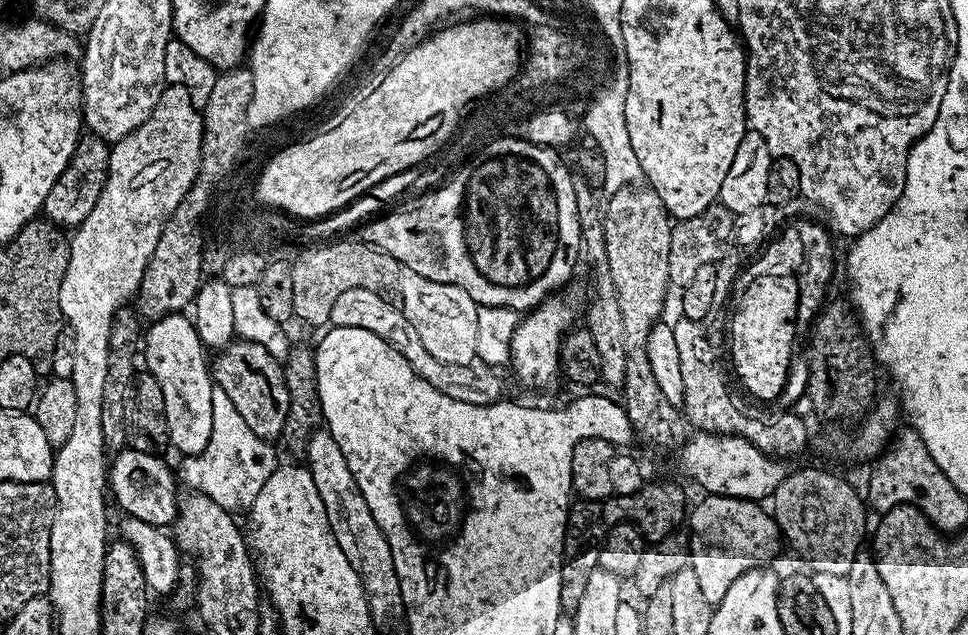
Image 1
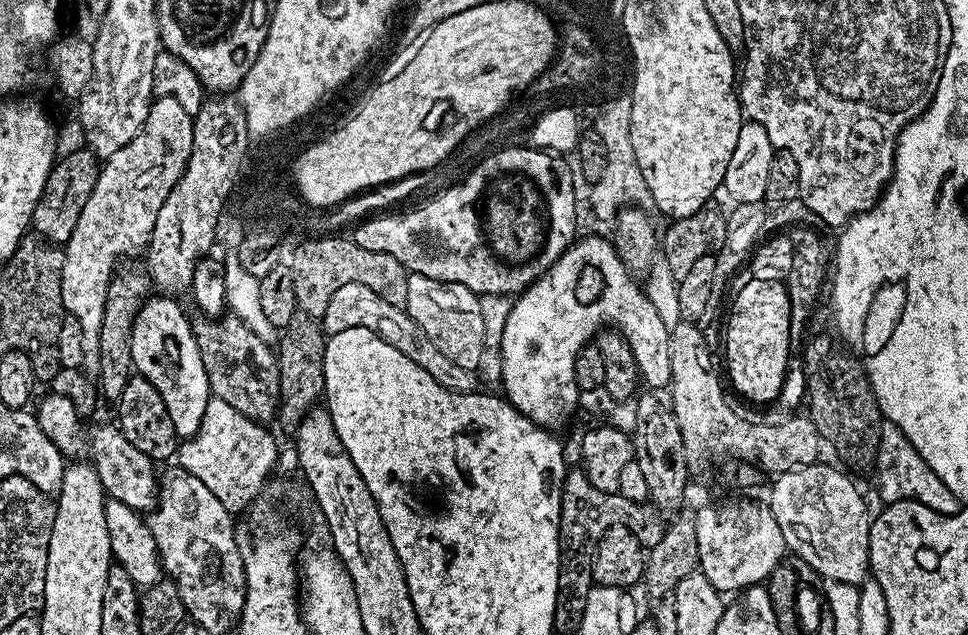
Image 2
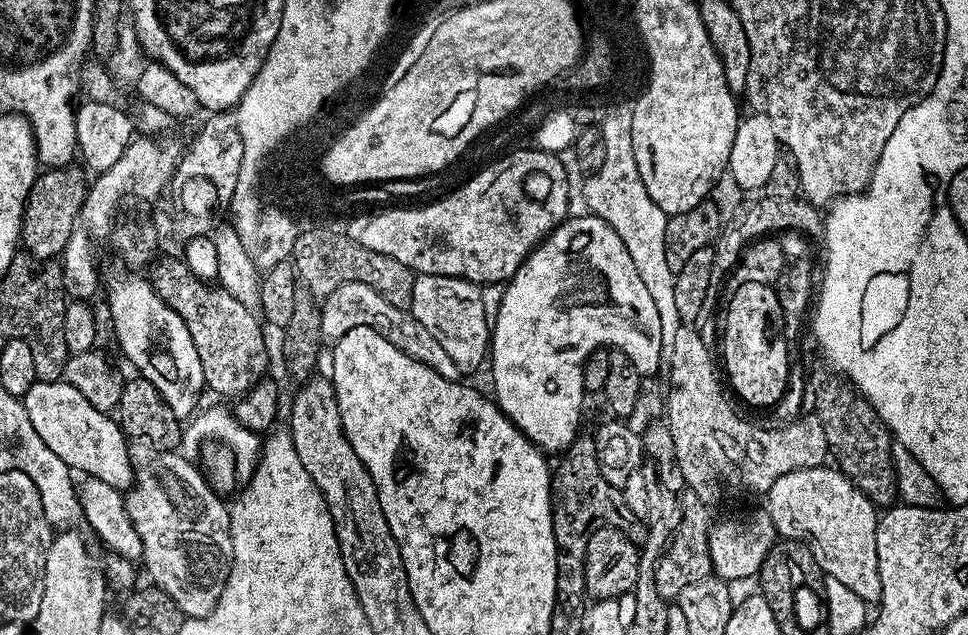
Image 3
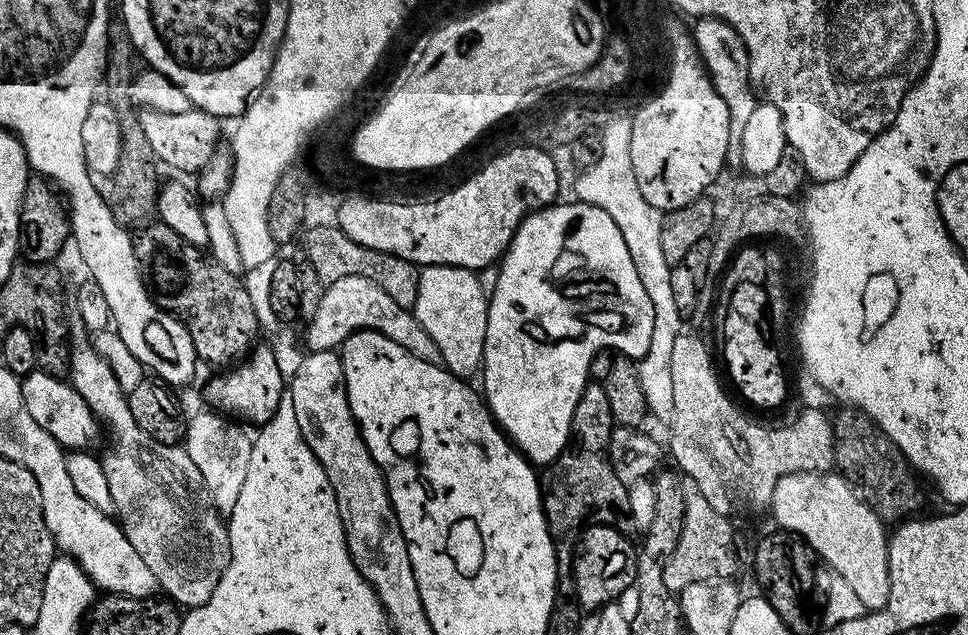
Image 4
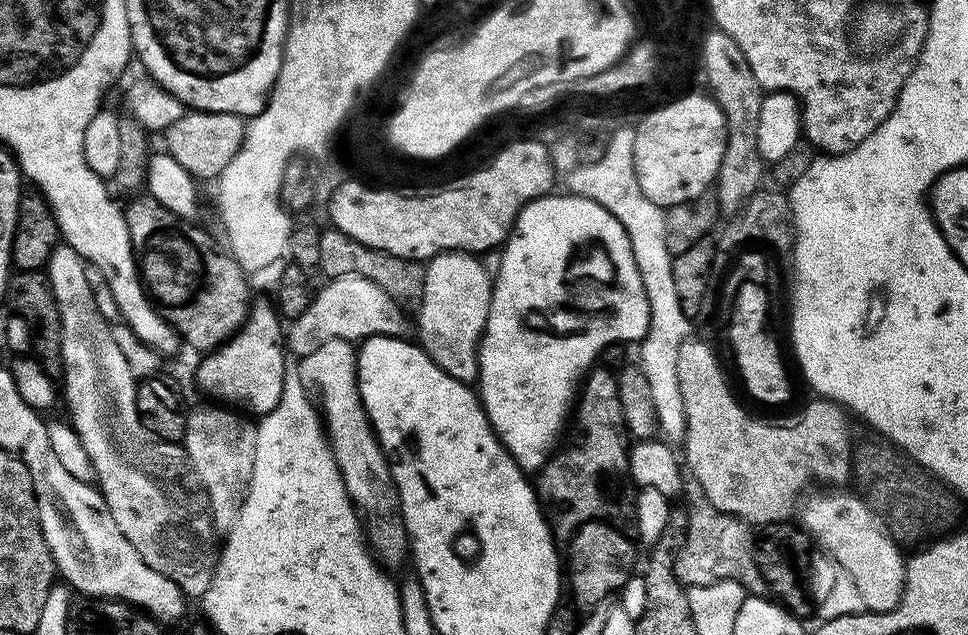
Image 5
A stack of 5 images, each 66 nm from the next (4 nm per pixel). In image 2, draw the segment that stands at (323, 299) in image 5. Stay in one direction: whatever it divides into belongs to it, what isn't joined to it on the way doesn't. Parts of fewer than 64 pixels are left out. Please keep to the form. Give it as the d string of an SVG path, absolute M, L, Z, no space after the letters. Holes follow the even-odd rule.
M351 284L334 290L334 294L330 294L330 303L326 306L322 323L328 336L342 334L342 330L354 330L355 328L365 328L376 332L386 342L390 342L390 346L402 350L402 354L406 354L414 362L418 362L418 366L422 366L430 373L434 370L436 360L444 357L429 342L426 333L409 318L404 308L390 306L390 302L386 302L386 298L378 298L378 294L374 294L374 290L370 290L370 286Z

